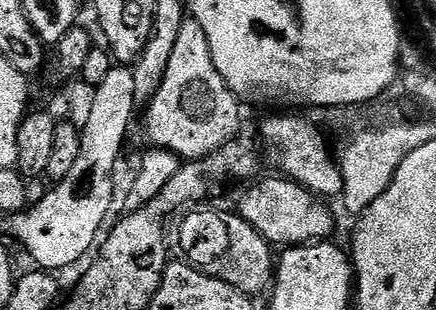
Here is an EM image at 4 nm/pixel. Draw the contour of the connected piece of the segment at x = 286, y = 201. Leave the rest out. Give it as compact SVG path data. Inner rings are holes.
M283 175L268 177L265 181L257 180L257 185L249 184L240 202L234 206L235 212L250 227L254 227L273 247L291 247L305 243L319 243L333 235L332 228L336 221L328 210L329 202L316 194L303 189L296 181L290 181Z

